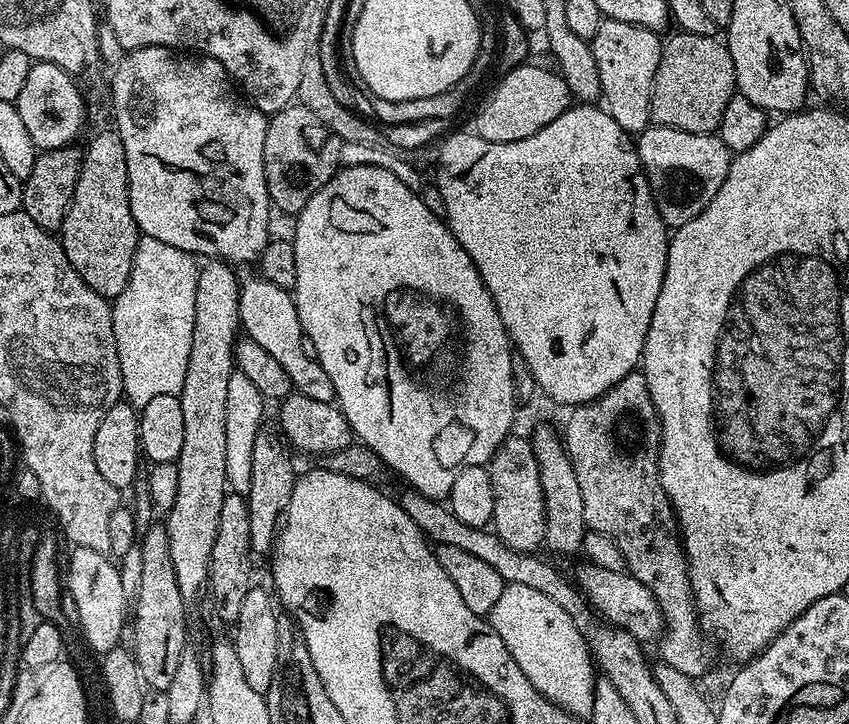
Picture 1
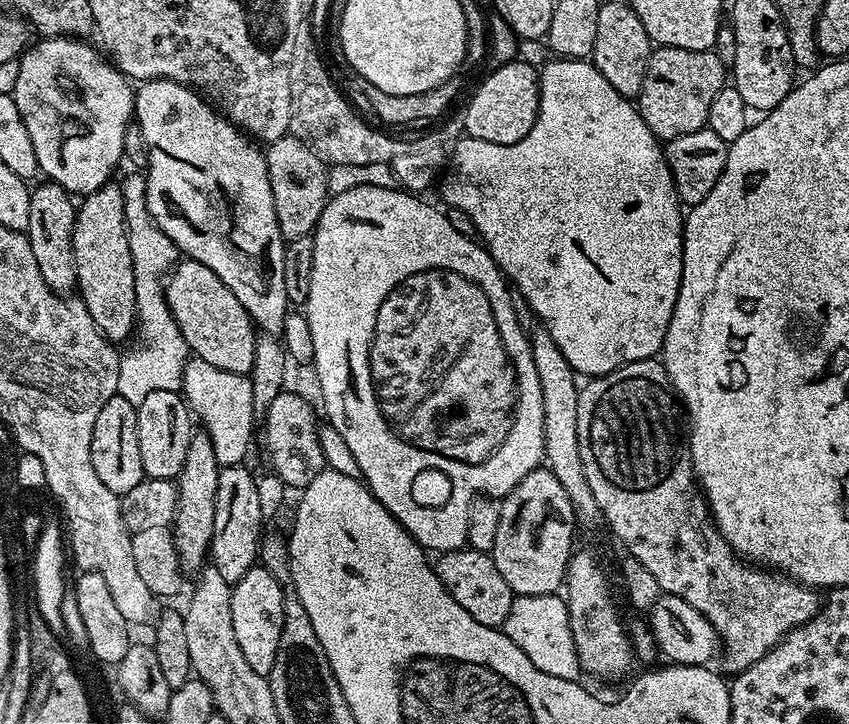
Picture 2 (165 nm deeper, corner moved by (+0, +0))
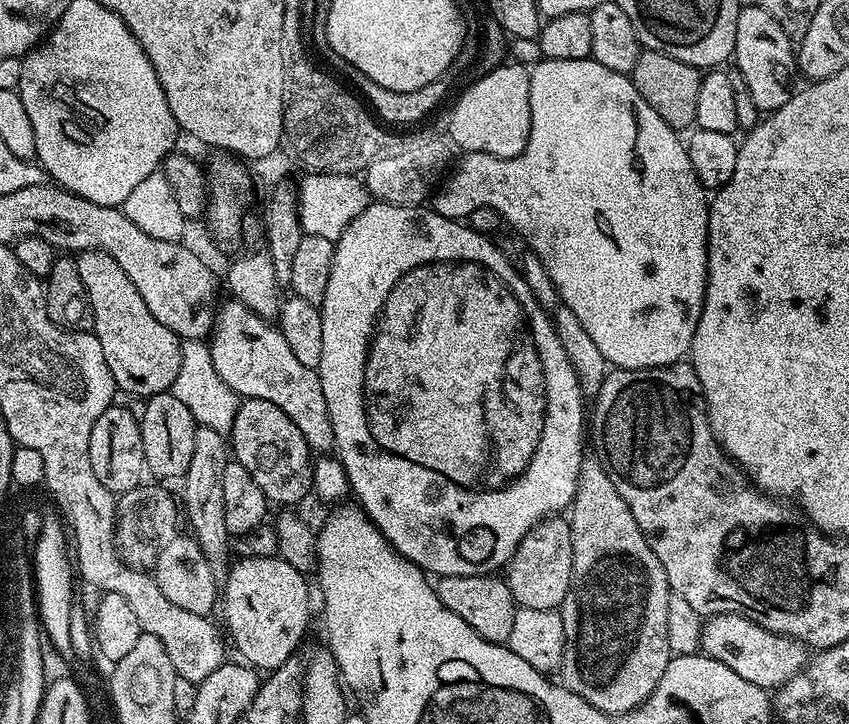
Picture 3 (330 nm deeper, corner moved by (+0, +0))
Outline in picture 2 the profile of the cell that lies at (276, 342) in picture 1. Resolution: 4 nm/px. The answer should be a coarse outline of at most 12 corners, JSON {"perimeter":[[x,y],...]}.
{"perimeter":[[135,89],[146,206],[264,334],[290,315],[265,153],[201,93]]}

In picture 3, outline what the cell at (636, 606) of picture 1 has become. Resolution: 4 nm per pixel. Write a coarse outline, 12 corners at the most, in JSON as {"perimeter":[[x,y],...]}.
{"perimeter":[[733,612],[703,621],[703,655],[765,690],[810,659],[802,641]]}

